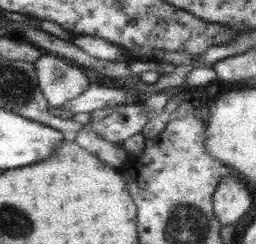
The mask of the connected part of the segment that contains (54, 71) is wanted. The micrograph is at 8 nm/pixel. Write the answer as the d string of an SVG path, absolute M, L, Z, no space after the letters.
M41 55L33 62L33 67L38 87L51 108L77 98L89 86L89 76L81 68L67 64L61 56Z

